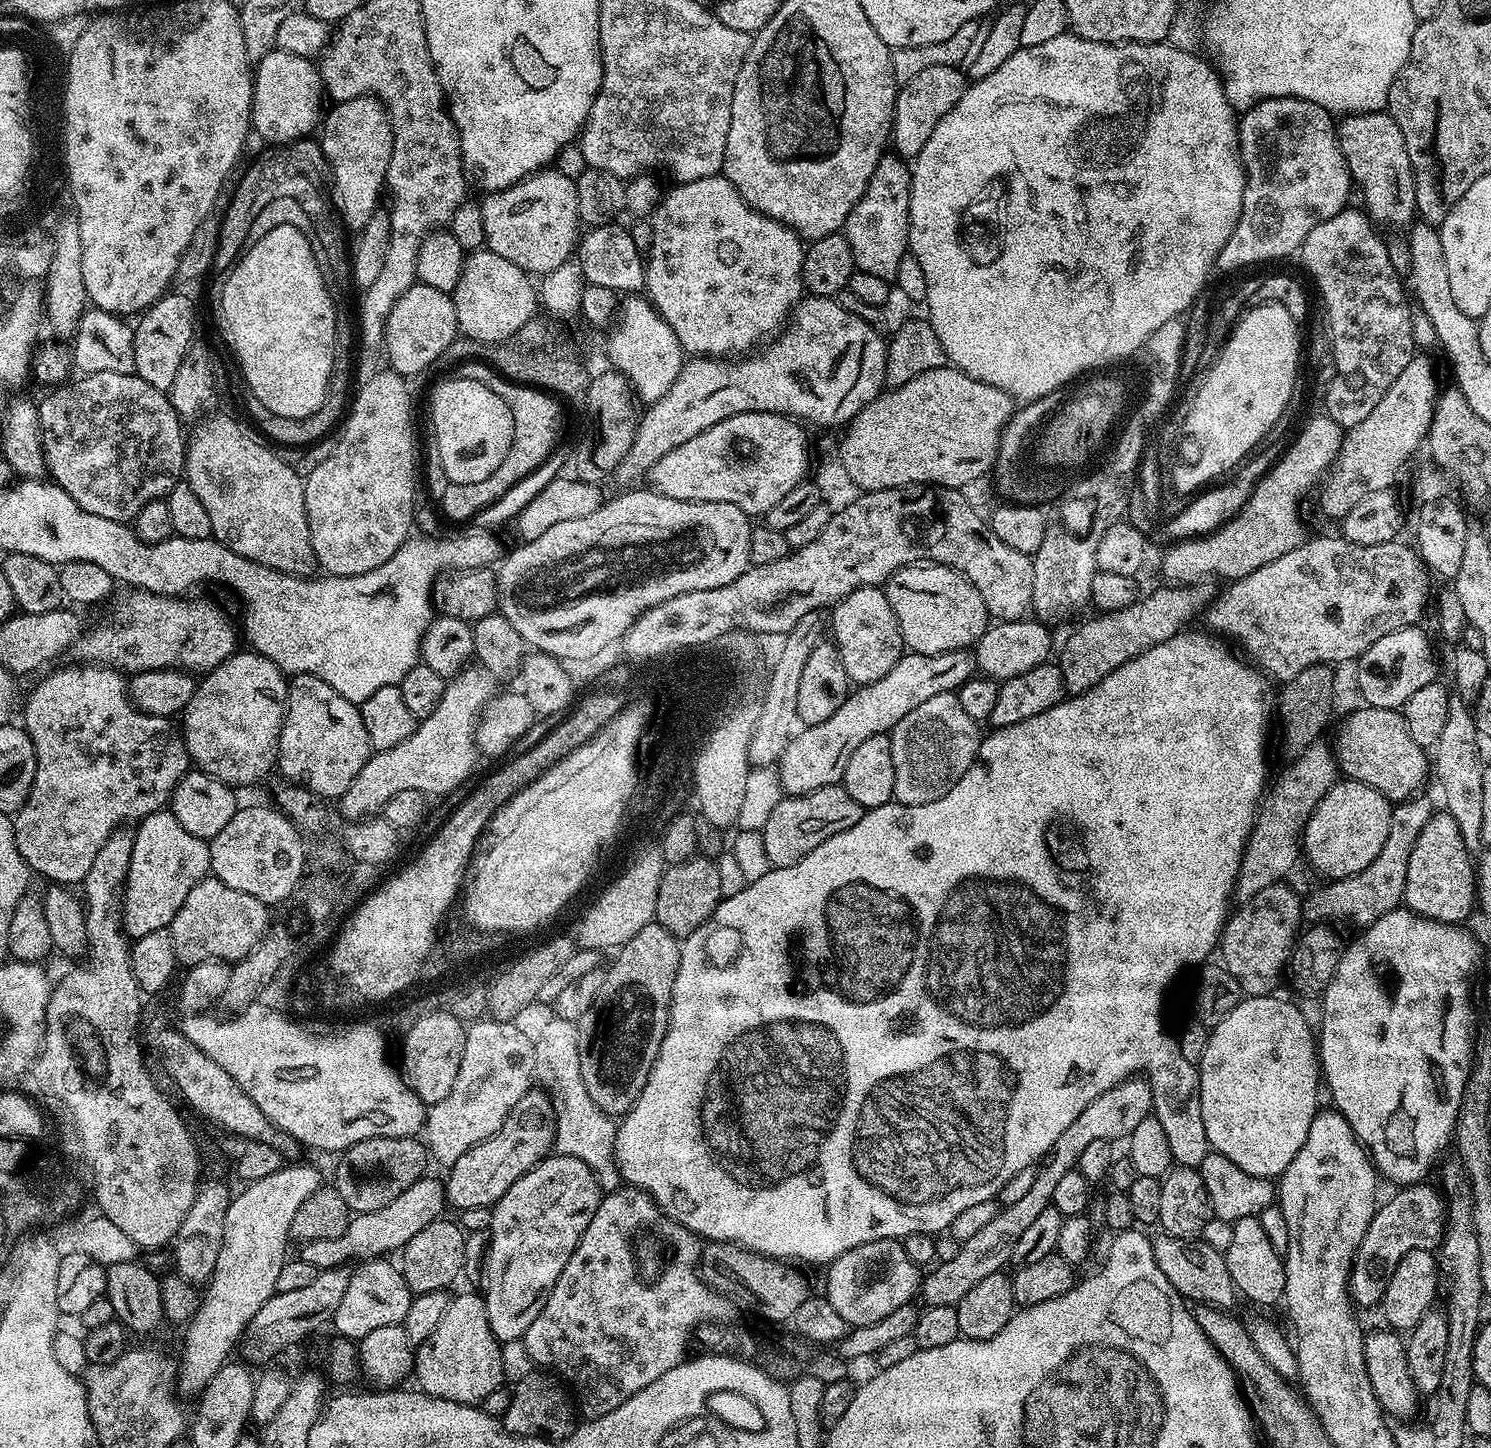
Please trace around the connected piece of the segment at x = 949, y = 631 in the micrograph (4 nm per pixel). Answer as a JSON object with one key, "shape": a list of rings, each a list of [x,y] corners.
{"shape":[[[931,562],[908,564],[904,568],[899,568],[882,589],[889,598],[891,609],[894,610],[898,630],[901,631],[904,647],[908,652],[933,656],[953,652],[959,648],[968,650],[982,638],[982,634],[990,626],[990,617],[982,602],[982,594],[974,590],[974,586],[961,572],[955,572],[945,564]]]}

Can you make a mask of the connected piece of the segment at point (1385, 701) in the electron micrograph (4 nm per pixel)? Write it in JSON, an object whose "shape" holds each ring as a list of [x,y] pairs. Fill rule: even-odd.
{"shape":[[[1423,627],[1399,628],[1374,642],[1370,650],[1363,652],[1355,661],[1356,684],[1360,687],[1360,696],[1370,708],[1403,709],[1410,694],[1422,690],[1431,680],[1437,679],[1436,656],[1432,653],[1432,644],[1423,632]]]}

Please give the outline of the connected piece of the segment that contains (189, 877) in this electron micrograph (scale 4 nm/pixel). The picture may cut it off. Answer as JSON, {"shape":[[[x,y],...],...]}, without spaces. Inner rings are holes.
{"shape":[[[171,810],[150,814],[139,821],[136,830],[132,836],[128,882],[124,885],[124,931],[132,938],[168,928],[182,902],[186,902],[186,894],[209,875],[212,867],[209,841],[190,834]]]}

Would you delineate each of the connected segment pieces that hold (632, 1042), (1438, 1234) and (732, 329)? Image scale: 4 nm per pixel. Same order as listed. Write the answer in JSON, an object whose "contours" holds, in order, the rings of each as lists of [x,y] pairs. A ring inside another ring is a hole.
{"contours":[[[[655,922],[642,926],[634,938],[630,938],[615,953],[616,961],[607,965],[606,982],[602,982],[602,990],[598,990],[598,998],[582,1014],[578,1022],[578,1054],[582,1082],[586,1086],[586,1094],[594,1098],[594,1106],[598,1106],[607,1116],[623,1117],[634,1106],[634,1102],[642,1094],[642,1086],[646,1086],[646,1078],[658,1058],[658,1050],[662,1046],[662,1038],[668,1029],[668,1011],[672,1005],[674,978],[680,969],[681,941],[673,936],[670,930]]],[[[1417,1182],[1401,1187],[1388,1201],[1377,1207],[1374,1218],[1366,1230],[1366,1238],[1356,1251],[1352,1272],[1348,1275],[1348,1290],[1353,1301],[1364,1308],[1372,1308],[1384,1299],[1384,1291],[1398,1270],[1398,1262],[1410,1250],[1434,1250],[1444,1235],[1446,1200],[1428,1182]]],[[[723,175],[696,179],[694,182],[675,185],[672,188],[665,197],[664,195],[661,197],[650,218],[653,234],[645,259],[644,288],[647,297],[659,315],[674,330],[685,353],[702,358],[728,358],[731,357],[728,356],[730,354],[742,356],[751,353],[748,351],[754,349],[756,344],[762,343],[767,336],[775,337],[789,323],[796,305],[805,295],[806,289],[802,278],[805,245],[801,237],[796,235],[796,231],[787,228],[781,220],[775,220],[764,212],[758,212],[755,208],[747,206],[745,200],[738,194],[737,188]]]]}

